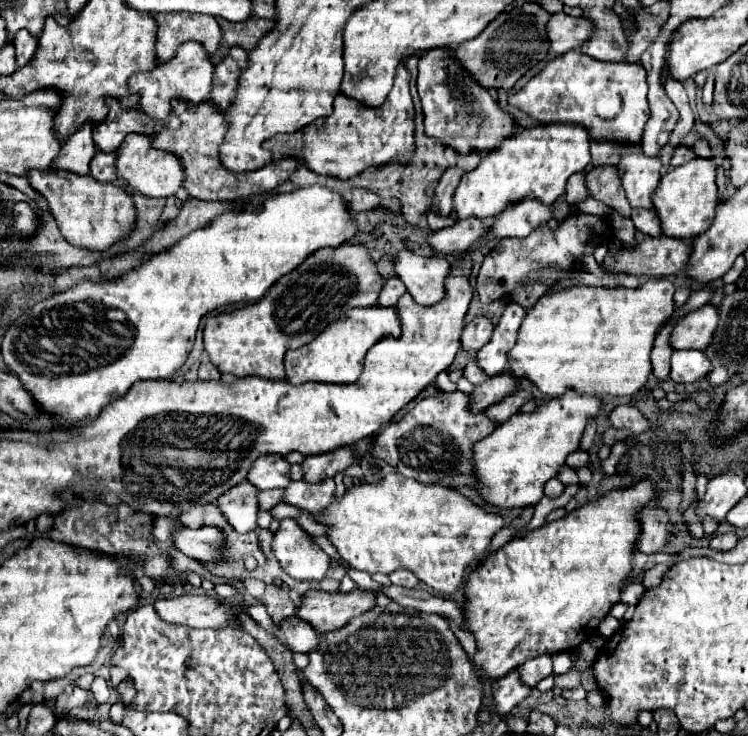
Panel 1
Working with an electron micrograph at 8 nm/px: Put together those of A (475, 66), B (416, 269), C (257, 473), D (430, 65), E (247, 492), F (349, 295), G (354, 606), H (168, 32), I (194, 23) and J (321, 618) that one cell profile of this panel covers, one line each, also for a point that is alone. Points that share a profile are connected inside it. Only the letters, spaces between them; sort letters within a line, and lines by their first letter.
A
B
C
D
E
F
G J
H I

